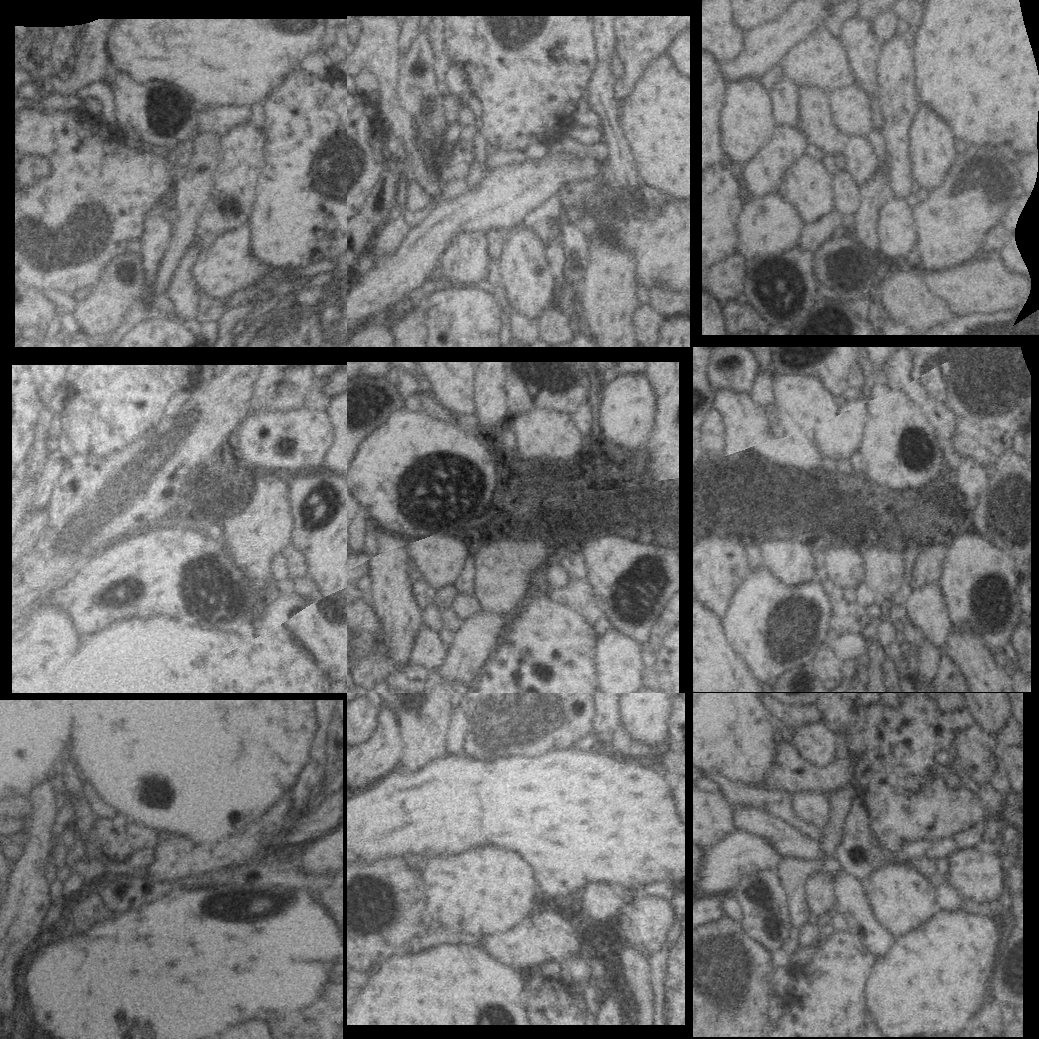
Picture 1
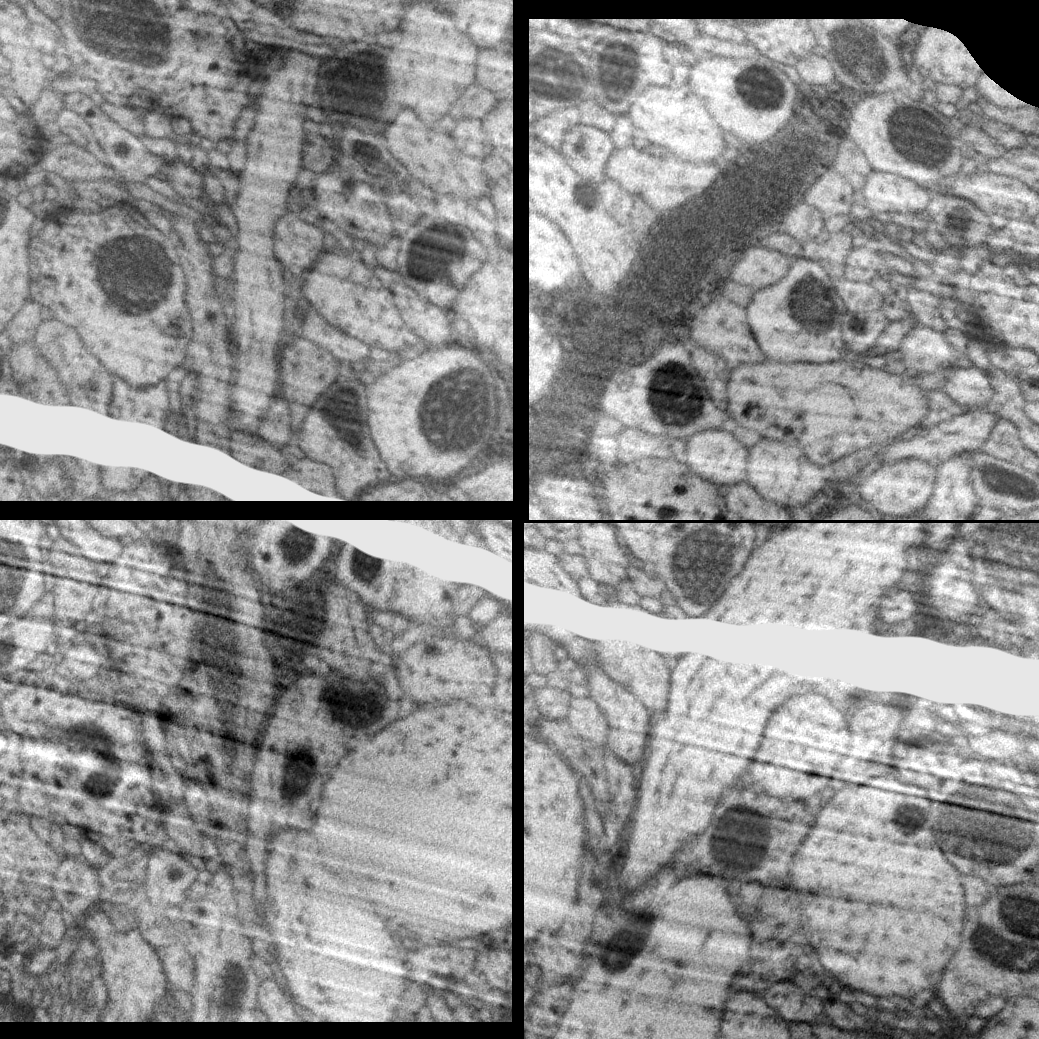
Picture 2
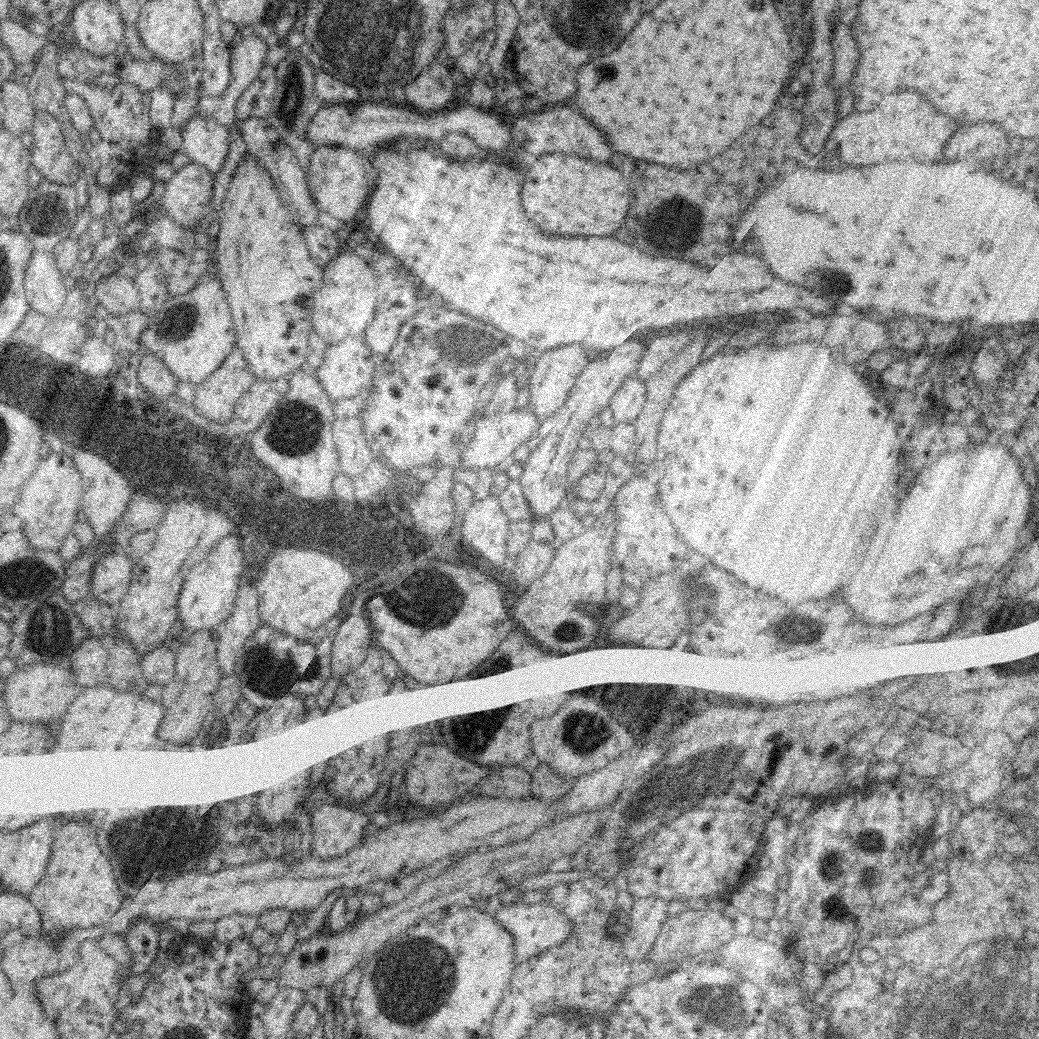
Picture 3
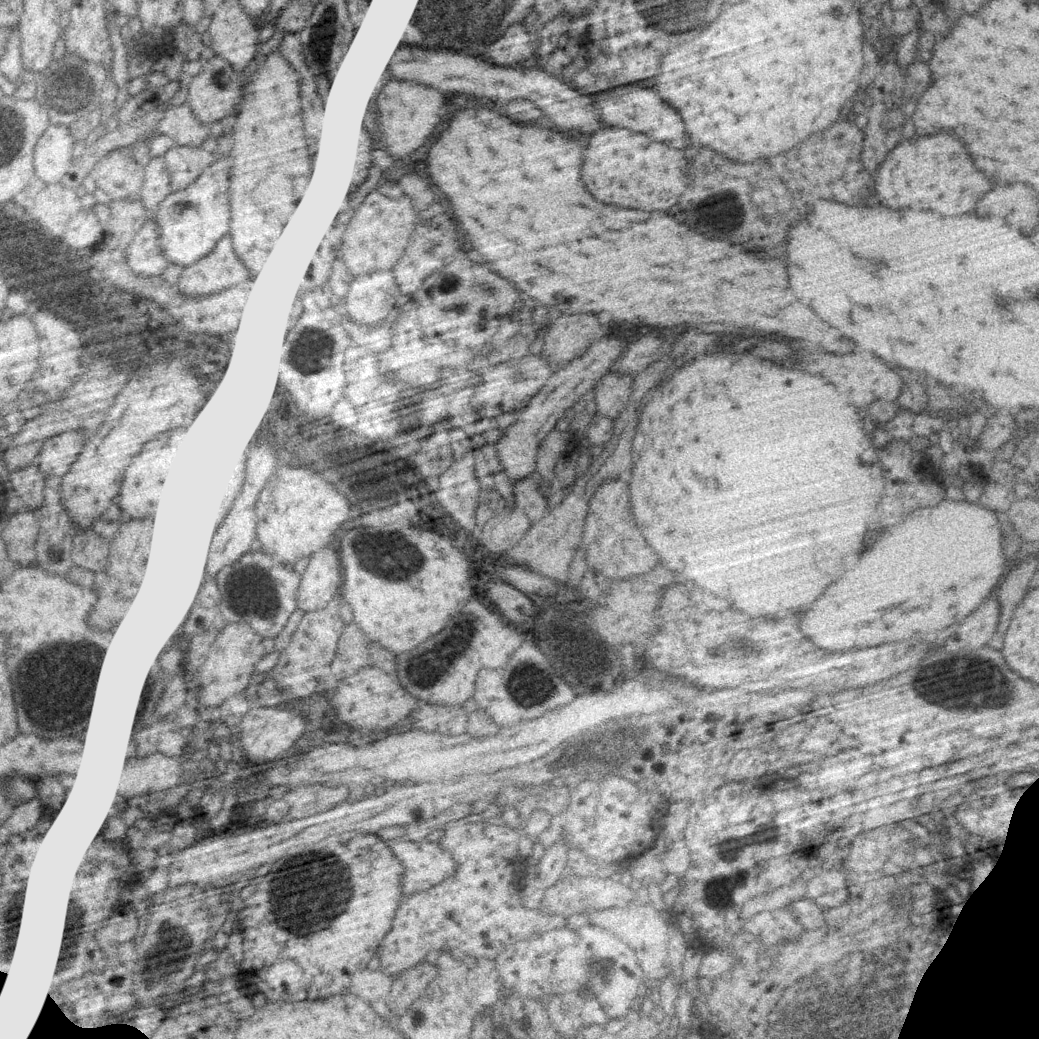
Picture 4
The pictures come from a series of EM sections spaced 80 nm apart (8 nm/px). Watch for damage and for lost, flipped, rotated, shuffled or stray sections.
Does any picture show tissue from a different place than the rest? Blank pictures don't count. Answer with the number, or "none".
none

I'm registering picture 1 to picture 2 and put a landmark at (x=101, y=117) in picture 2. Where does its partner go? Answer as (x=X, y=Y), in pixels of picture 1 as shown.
(x=430, y=32)

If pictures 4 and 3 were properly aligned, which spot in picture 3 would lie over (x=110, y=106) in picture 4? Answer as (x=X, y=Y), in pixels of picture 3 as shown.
(x=92, y=225)

